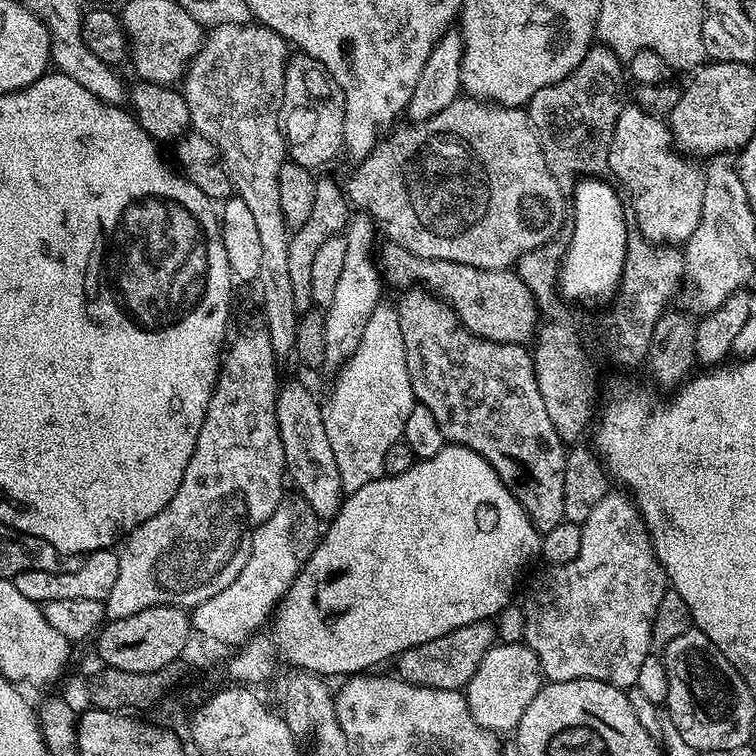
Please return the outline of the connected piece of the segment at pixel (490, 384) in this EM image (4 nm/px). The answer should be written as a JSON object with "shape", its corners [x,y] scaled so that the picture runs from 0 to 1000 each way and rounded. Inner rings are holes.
{"shape":[[[546,378],[533,388],[534,392],[526,401],[524,414],[526,415],[526,431],[532,431],[532,452],[537,458],[537,489],[542,495],[542,511],[550,522],[550,533],[563,537],[569,548],[574,548],[574,554],[579,558],[579,565],[585,567],[589,583],[595,587],[610,587],[643,606],[648,616],[659,627],[659,632],[677,652],[685,659],[685,664],[696,675],[696,680],[704,688],[704,694],[710,704],[718,706],[733,701],[733,696],[747,692],[745,680],[745,619],[749,602],[749,589],[746,581],[733,569],[733,558],[728,558],[728,548],[722,548],[722,532],[717,532],[717,516],[712,516],[712,505],[706,495],[706,479],[704,478],[702,464],[690,455],[660,455],[652,450],[640,450],[630,444],[614,427],[604,421],[602,410],[595,403],[589,402],[579,392],[571,390],[560,378]]]}

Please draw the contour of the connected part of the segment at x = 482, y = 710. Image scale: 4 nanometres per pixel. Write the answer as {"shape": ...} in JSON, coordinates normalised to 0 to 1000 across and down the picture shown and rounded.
{"shape":[[[657,851],[639,868],[614,917],[627,952],[640,964],[661,971],[664,966],[675,968],[681,964],[696,934],[705,927],[718,906],[720,893],[710,866],[696,852]]]}

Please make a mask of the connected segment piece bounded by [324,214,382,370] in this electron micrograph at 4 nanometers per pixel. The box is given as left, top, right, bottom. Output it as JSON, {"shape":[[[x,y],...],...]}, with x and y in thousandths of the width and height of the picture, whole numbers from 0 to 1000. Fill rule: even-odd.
{"shape":[[[485,283],[467,284],[452,311],[458,320],[458,343],[452,351],[452,364],[447,368],[447,380],[442,384],[442,399],[429,413],[431,421],[431,474],[429,481],[448,488],[468,468],[474,452],[479,447],[479,437],[484,437],[484,426],[489,426],[489,415],[505,401],[505,361],[495,343],[499,327],[500,302],[491,286]]]}

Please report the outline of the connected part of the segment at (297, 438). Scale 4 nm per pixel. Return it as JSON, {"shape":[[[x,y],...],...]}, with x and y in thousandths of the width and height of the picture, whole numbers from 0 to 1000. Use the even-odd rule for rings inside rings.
{"shape":[[[392,503],[372,507],[365,521],[365,552],[376,586],[376,616],[385,639],[388,635],[397,649],[396,660],[425,689],[438,689],[458,653],[452,648],[452,632],[447,632],[447,611],[442,611],[442,595],[437,595],[437,579],[431,579],[425,530],[418,530],[417,521]]]}

